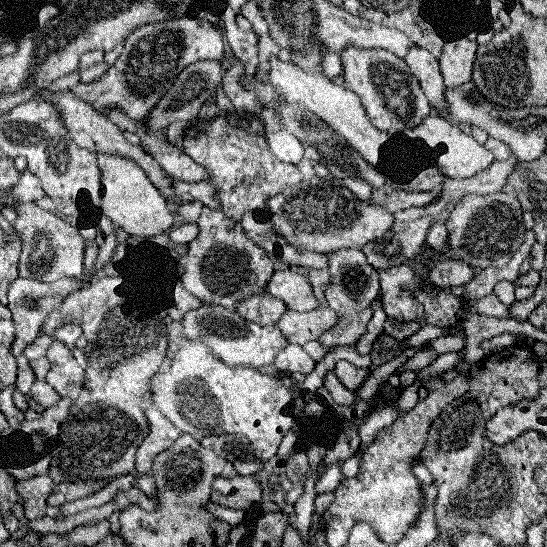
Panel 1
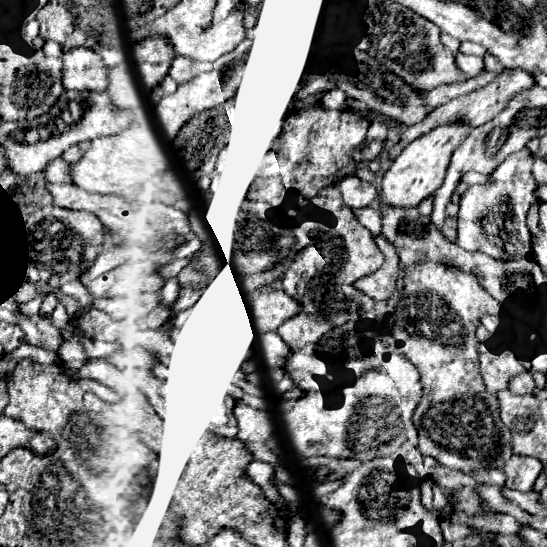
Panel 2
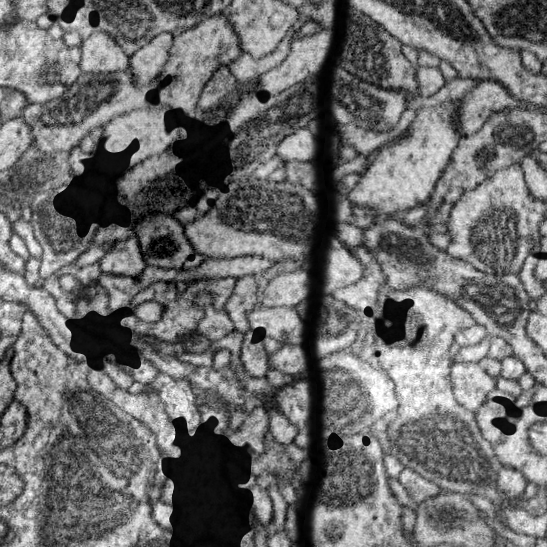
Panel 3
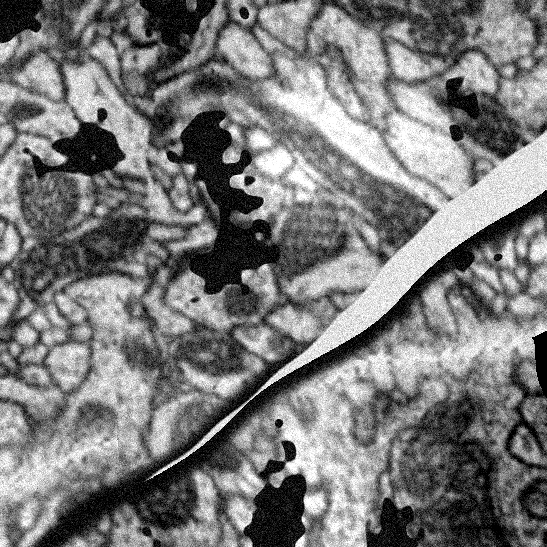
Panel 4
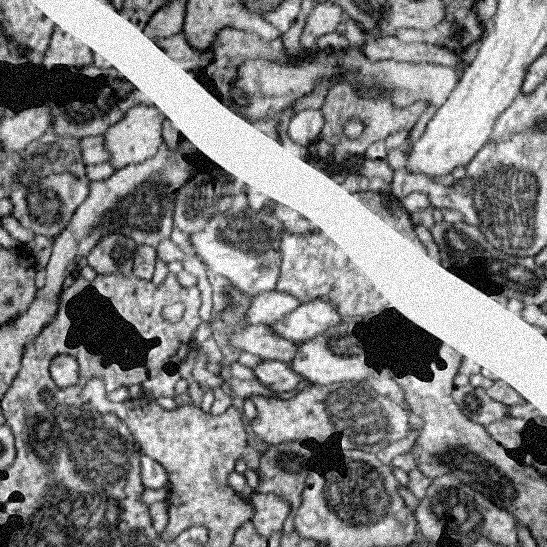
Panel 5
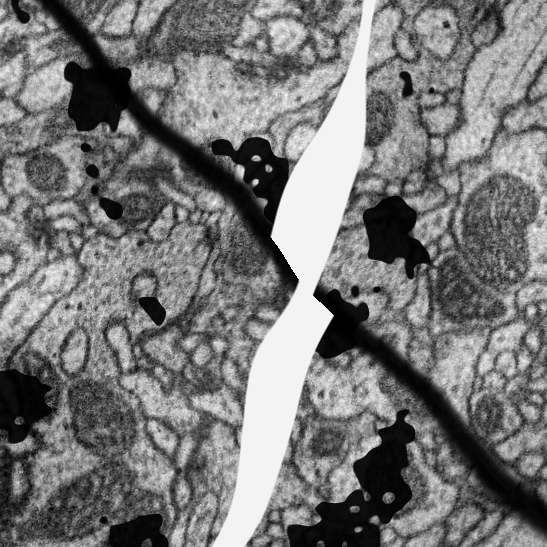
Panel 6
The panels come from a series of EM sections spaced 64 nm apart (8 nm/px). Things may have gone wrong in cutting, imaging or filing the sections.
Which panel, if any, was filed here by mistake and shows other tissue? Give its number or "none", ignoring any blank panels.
none

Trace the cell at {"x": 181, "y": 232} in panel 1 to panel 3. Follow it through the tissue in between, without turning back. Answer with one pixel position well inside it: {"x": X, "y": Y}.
{"x": 348, "y": 234}

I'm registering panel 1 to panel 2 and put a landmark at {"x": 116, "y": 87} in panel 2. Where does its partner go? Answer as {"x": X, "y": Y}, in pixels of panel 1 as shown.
{"x": 433, "y": 73}

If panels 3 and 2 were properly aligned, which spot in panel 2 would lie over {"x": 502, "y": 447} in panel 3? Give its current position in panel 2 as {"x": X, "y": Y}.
{"x": 525, "y": 431}

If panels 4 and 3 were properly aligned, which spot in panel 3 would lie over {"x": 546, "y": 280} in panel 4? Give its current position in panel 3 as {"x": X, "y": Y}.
{"x": 13, "y": 268}

